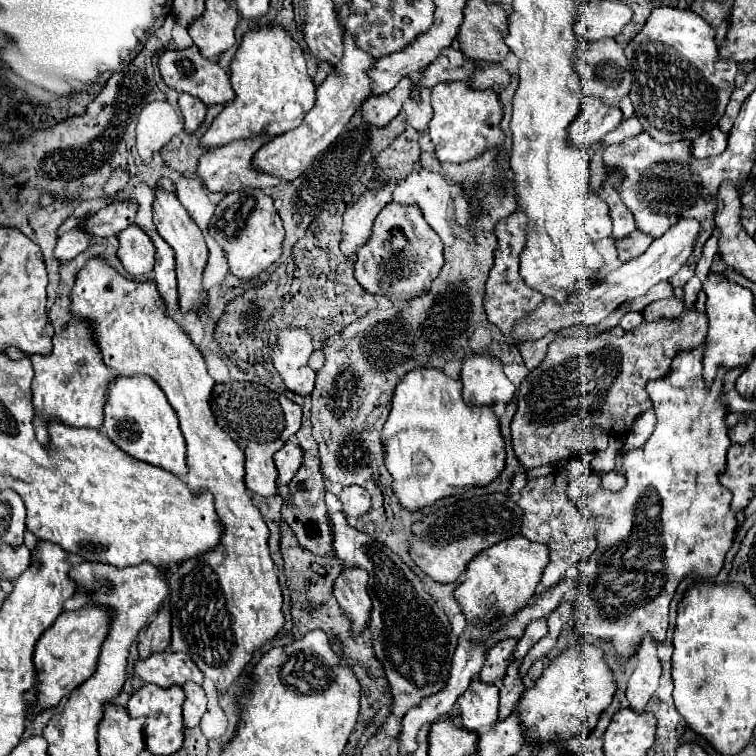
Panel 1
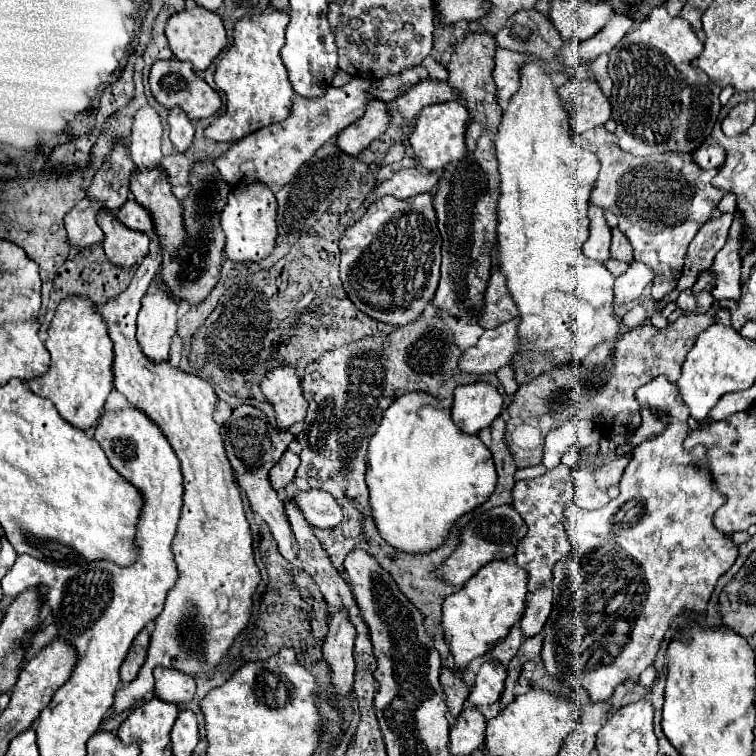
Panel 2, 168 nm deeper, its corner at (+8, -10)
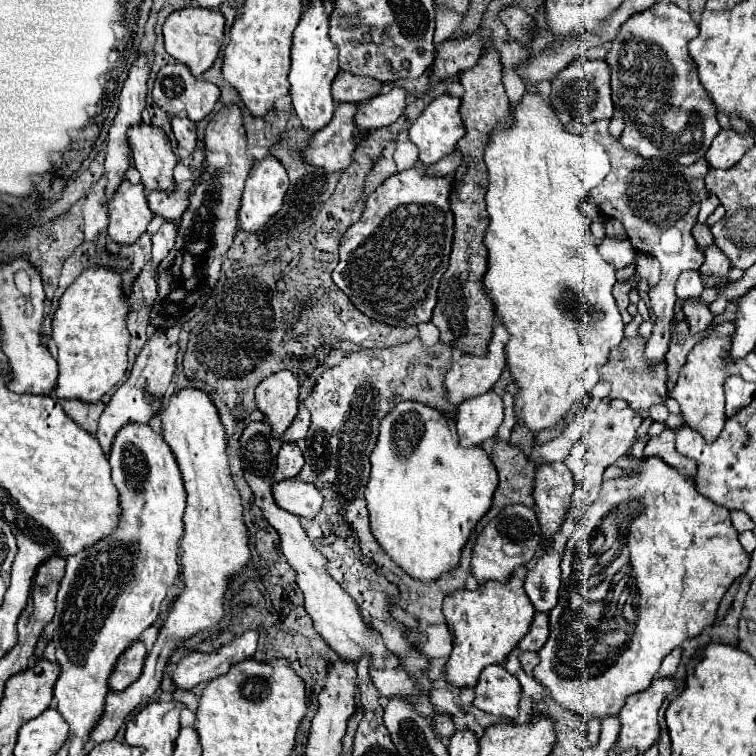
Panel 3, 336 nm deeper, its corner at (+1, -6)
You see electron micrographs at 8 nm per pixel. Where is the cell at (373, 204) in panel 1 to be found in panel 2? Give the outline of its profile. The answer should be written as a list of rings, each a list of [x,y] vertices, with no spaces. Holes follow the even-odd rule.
[[[412,167],[412,169],[400,169],[390,179],[386,179],[386,181],[380,183],[378,191],[362,203],[362,209],[366,209],[368,205],[372,205],[376,199],[380,199],[384,195],[396,195],[398,199],[408,199],[412,195],[430,191],[436,185],[438,185],[438,173],[434,173],[434,171],[422,173],[416,167]]]

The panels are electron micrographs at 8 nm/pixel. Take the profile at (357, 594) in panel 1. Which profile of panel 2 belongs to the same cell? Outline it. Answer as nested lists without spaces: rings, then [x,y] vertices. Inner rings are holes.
[[[336,611],[328,619],[328,635],[322,645],[324,661],[330,665],[332,685],[336,695],[346,695],[352,691],[354,683],[354,637],[356,629],[348,621],[346,611]]]

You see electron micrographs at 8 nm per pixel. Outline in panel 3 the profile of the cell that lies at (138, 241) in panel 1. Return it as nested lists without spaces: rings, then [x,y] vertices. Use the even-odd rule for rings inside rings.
[[[125,181],[109,203],[109,237],[119,245],[131,245],[147,231],[151,217],[143,185]]]

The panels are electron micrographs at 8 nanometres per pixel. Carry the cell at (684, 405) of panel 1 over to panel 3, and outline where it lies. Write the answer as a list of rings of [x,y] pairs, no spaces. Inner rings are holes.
[[[645,457],[643,465],[641,465],[641,471],[635,473],[635,475],[629,475],[629,477],[619,477],[619,479],[613,479],[613,481],[603,481],[603,491],[601,491],[601,497],[587,509],[587,513],[575,523],[575,531],[571,533],[567,545],[565,545],[565,553],[561,557],[561,589],[559,589],[559,603],[553,607],[553,611],[549,613],[549,627],[551,627],[551,635],[547,639],[547,643],[543,645],[543,649],[539,651],[539,659],[541,663],[535,667],[533,671],[533,677],[545,685],[551,693],[551,697],[567,707],[567,709],[573,709],[575,713],[583,715],[585,719],[589,717],[607,717],[607,715],[617,715],[625,703],[625,699],[633,693],[639,693],[639,691],[645,691],[653,677],[657,675],[657,669],[663,661],[663,657],[679,647],[687,637],[695,637],[699,635],[705,627],[713,625],[715,621],[715,615],[717,615],[717,607],[719,607],[719,601],[721,597],[725,595],[725,591],[729,589],[729,585],[741,577],[747,567],[749,567],[749,555],[747,551],[741,547],[739,539],[737,539],[737,531],[731,523],[731,517],[729,517],[729,509],[725,507],[719,507],[715,503],[711,503],[709,499],[705,499],[697,489],[695,489],[695,481],[693,477],[687,477],[687,475],[681,475],[675,467],[667,465],[663,459],[659,457]],[[597,535],[603,535],[605,543],[599,547],[599,549],[591,549],[593,541]],[[587,577],[601,577],[601,581],[597,585],[593,585],[589,591],[587,591]]]

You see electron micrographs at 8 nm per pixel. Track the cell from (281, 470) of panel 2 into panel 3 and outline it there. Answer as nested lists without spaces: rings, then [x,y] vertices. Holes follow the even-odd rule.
[[[285,443],[279,451],[277,457],[277,469],[273,479],[275,481],[283,481],[283,479],[293,479],[297,477],[297,473],[303,467],[303,455],[299,451],[299,447],[295,443]]]

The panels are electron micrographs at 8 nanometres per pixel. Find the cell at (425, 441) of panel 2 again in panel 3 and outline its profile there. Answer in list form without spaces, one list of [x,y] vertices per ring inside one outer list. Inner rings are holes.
[[[493,389],[459,405],[457,429],[447,415],[417,401],[397,403],[395,409],[381,421],[379,439],[371,455],[371,477],[365,487],[371,533],[387,551],[387,555],[395,559],[395,563],[399,563],[399,567],[403,567],[411,577],[435,581],[455,567],[455,563],[459,563],[461,547],[467,543],[477,521],[489,511],[499,481],[491,457],[479,445],[487,439],[493,439],[501,423],[503,401]]]

